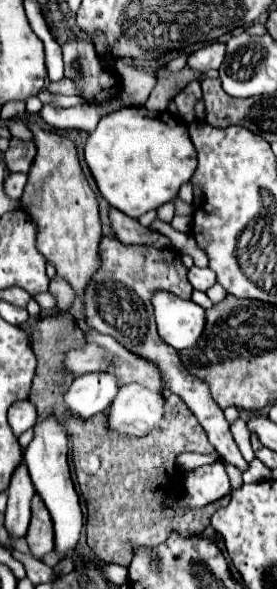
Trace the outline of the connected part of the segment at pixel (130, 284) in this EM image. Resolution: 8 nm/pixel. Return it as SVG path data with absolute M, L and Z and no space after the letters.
M104 235L100 241L100 257L102 265L92 277L92 281L86 287L84 293L84 309L86 309L86 319L92 329L98 333L114 337L120 345L124 345L132 353L140 353L144 359L156 361L156 365L162 371L162 377L166 381L166 389L170 393L176 393L182 397L182 401L188 405L188 409L196 415L200 425L204 427L210 443L222 457L222 461L238 467L242 473L248 469L248 463L244 461L232 433L228 427L228 421L222 413L222 409L212 401L208 387L204 381L192 377L178 359L176 349L166 345L158 331L156 331L156 321L152 313L152 303L150 297L154 291L170 291L176 293L182 299L190 299L192 285L186 277L188 269L182 265L178 251L174 249L156 249L156 247L132 247L130 255L116 255L116 237Z

